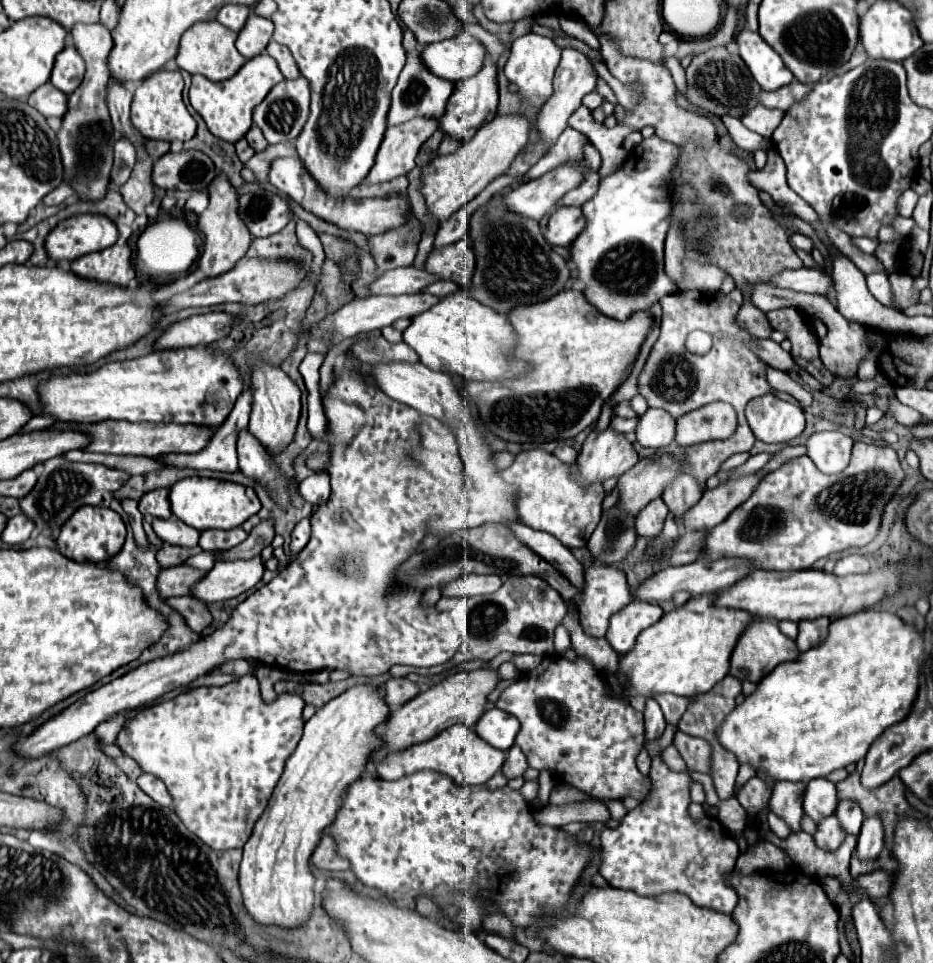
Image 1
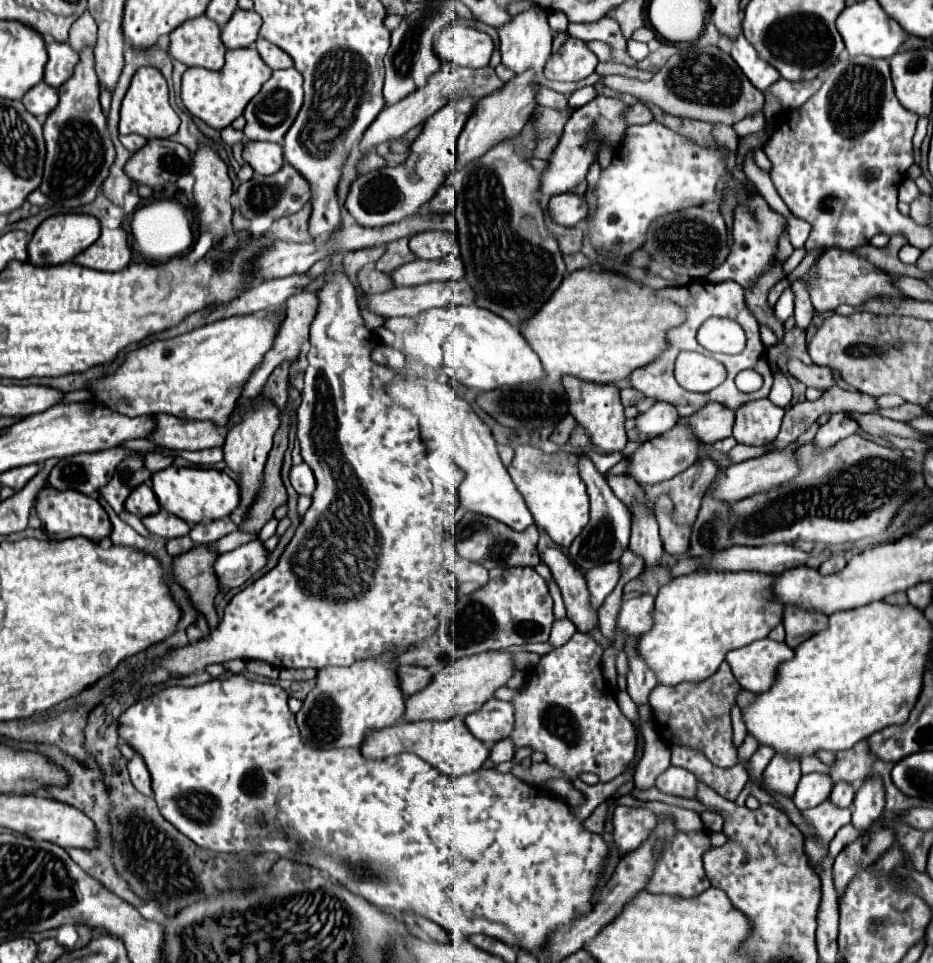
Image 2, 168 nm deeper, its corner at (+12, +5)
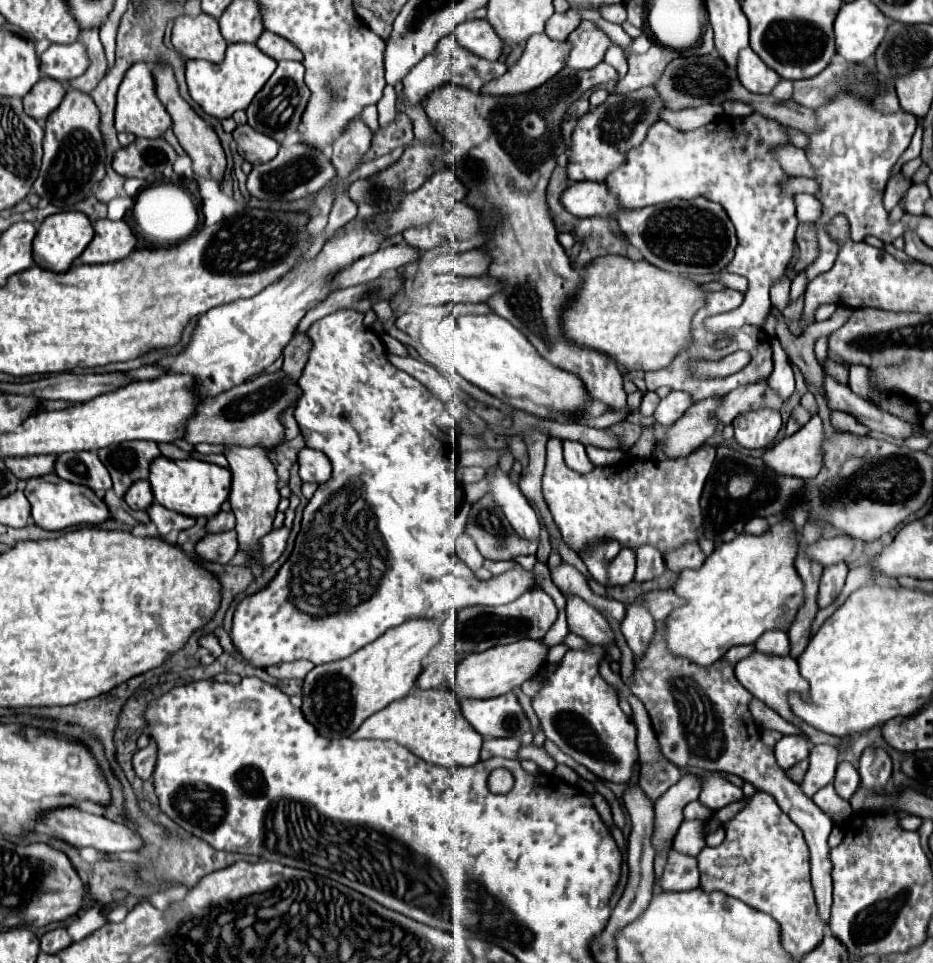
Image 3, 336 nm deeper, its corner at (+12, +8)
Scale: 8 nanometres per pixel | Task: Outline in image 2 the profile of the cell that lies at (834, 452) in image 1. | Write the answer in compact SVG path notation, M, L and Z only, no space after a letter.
M843 412L839 414L831 414L827 424L823 424L819 430L817 430L817 436L815 436L815 442L819 448L829 448L833 446L835 442L839 442L841 438L847 438L851 434L855 434L859 430L859 424L845 416Z

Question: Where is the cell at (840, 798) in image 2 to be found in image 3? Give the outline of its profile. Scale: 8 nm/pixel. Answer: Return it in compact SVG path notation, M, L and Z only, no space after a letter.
M839 763L835 775L835 791L841 799L849 801L853 793L859 789L859 773L851 763Z

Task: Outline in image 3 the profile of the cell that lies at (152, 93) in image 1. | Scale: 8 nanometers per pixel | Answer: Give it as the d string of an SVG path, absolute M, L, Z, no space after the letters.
M135 63L123 77L119 93L117 93L117 111L115 111L115 129L133 133L135 137L163 137L163 133L171 127L171 115L159 101L155 93L155 77L153 69L147 63Z

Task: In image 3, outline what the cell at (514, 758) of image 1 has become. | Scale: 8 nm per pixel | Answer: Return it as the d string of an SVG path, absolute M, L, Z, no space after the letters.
M507 737L507 739L483 739L483 749L481 749L481 759L491 759L491 757L505 757L505 759L517 759L517 749L521 747L519 739Z

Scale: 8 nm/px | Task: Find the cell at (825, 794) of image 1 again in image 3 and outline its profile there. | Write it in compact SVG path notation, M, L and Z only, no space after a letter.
M815 745L809 755L809 769L801 781L801 791L813 797L819 789L835 779L835 769L839 763L839 751L831 745Z

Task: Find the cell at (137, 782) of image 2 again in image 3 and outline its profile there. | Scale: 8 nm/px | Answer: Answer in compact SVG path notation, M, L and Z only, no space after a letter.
M151 741L145 749L139 749L133 755L133 769L139 779L147 781L153 773L153 767L155 767L155 743Z

